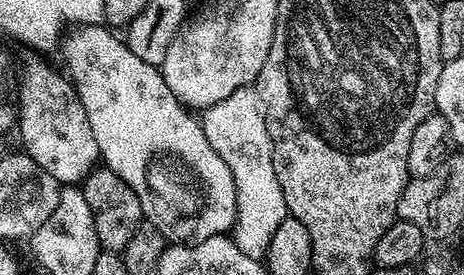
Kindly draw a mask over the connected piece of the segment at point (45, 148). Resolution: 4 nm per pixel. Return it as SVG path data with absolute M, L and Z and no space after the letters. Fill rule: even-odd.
M41 54L27 55L30 56L22 63L22 75L20 71L20 82L16 87L16 131L22 134L25 154L32 156L44 173L52 173L55 184L81 184L95 170L100 159L96 137L92 137L92 125L88 125L88 113L84 113L84 105L74 90L74 84L61 70L58 72L49 67Z

